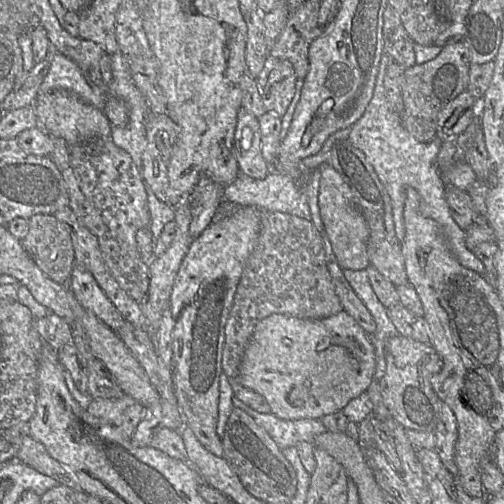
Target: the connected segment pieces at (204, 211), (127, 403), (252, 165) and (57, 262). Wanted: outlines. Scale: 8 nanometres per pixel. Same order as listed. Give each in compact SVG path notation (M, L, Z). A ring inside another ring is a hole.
M202 176L192 191L184 196L191 212L189 233L193 240L212 223L216 209L223 199L224 187Z
M131 396L115 399L93 399L87 411L116 427L125 439L131 439L146 408Z
M241 106L232 142L232 154L240 173L254 179L263 179L271 170L261 153L261 135L258 119Z
M37 214L28 220L29 232L21 241L25 251L48 278L67 285L75 266L69 231L53 215Z

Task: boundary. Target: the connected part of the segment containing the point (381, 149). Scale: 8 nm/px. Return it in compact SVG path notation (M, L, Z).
M390 56L380 61L381 65L372 98L363 115L351 126L348 140L364 153L391 198L397 239L401 242L405 236L403 218L405 190L407 187L412 187L420 198L421 215L431 218L439 224L450 250L458 261L464 267L483 275L486 269L483 263L467 248L465 231L454 221L445 199L446 182L440 175L436 164L437 154L443 141L438 136L430 142L418 141L403 127L399 115L390 108L384 87L384 77L390 62L393 62Z

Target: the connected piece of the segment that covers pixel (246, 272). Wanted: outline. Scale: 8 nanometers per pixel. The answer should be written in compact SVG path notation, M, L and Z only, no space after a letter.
M260 209L260 231L245 262L225 326L222 370L228 377L234 396L257 412L265 414L271 412L268 402L261 394L244 387L239 382L239 366L245 348L260 320L275 313L305 319L321 319L335 315L342 309L326 266L321 234L312 221L291 214Z

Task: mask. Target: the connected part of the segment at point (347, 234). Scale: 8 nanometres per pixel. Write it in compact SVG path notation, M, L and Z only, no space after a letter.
M321 163L319 169L321 172L318 194L320 216L324 233L331 243L337 262L343 270L365 270L370 264L367 255L369 236L367 223L354 202L349 186L341 175L329 164Z

